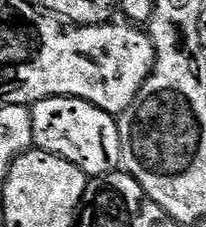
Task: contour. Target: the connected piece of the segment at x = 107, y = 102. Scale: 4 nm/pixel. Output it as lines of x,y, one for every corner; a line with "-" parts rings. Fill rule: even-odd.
90,23
90,26
84,28
62,25
56,32
42,37
42,67
50,67
54,71
54,90
51,92
53,96
80,98
116,117
124,113
152,73
156,52
147,32
138,31
136,29
139,28
135,26
126,23
100,26
96,24
98,23

